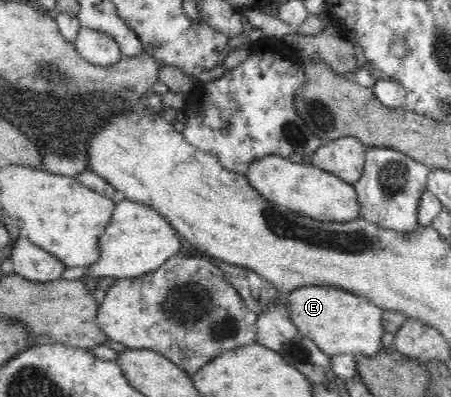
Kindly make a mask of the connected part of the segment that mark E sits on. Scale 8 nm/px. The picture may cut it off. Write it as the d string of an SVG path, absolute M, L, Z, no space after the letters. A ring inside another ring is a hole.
M306 285L286 296L289 315L300 333L312 339L328 356L366 354L372 356L383 346L383 309L360 295L331 286Z

